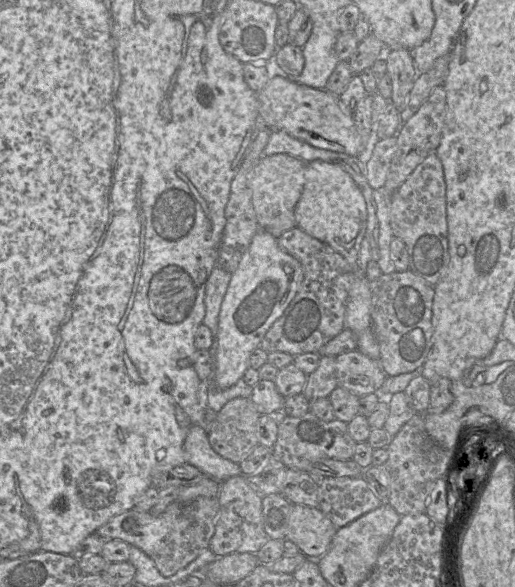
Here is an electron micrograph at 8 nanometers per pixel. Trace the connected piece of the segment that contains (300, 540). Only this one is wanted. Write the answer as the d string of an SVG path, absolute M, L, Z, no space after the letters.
M292 504L285 540L295 543L308 559L319 559L330 547L337 528L318 507Z

